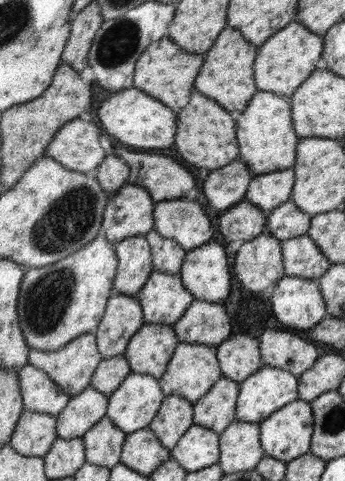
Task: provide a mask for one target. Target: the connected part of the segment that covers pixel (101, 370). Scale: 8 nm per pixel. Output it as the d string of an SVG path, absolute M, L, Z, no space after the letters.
M124 355L102 359L93 373L90 386L109 397L131 372L128 360Z

